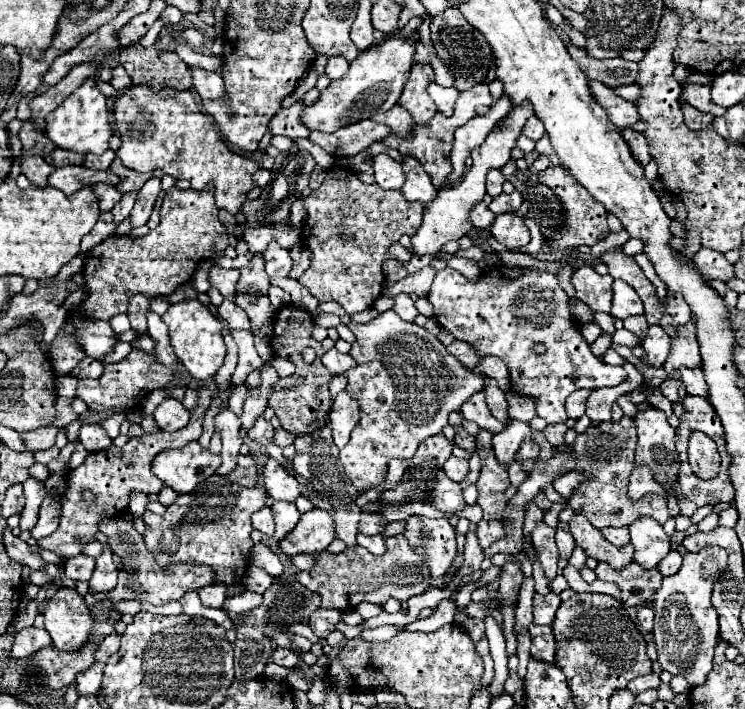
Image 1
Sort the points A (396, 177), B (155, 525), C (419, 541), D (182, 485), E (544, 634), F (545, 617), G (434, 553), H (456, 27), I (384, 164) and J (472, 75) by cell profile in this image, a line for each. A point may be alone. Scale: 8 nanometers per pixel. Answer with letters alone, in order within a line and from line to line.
A I
B
C G
D
E
F
H J

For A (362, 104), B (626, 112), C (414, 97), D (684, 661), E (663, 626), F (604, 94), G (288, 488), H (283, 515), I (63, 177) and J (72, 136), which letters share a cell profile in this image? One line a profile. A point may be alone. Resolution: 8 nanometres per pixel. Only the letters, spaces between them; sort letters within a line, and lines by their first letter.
A
B F
C
D E
G
H
I
J

